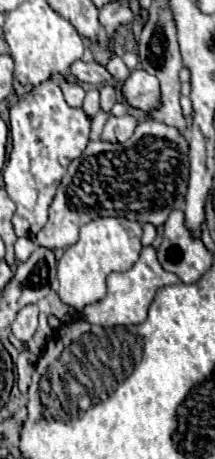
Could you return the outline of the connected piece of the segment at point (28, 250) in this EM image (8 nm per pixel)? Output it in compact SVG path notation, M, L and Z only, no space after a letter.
M18 238L16 240L16 258L18 262L24 262L34 252L34 242L30 238Z

